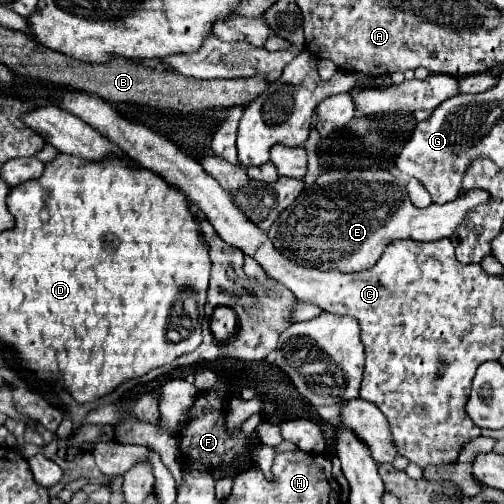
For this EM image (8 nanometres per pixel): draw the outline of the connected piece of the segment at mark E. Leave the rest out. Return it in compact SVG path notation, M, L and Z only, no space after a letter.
M363 170L363 174L347 176L341 172L327 172L281 212L269 228L269 240L275 246L291 246L291 256L297 256L297 262L321 262L319 268L325 270L359 272L371 268L393 240L413 238L431 242L449 238L473 208L487 202L489 194L481 188L473 188L449 204L415 208L405 186L395 182L393 174L387 170Z

